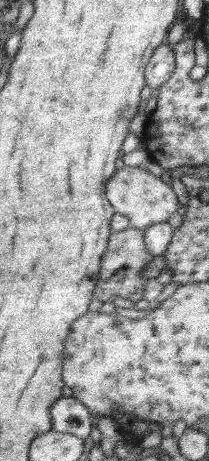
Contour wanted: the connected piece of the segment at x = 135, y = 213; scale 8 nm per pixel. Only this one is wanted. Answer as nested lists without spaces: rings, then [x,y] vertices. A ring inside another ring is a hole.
[[[126,165],[117,170],[117,174],[107,182],[106,193],[116,212],[127,216],[132,226],[141,230],[157,223],[167,222],[169,216],[175,214],[179,206],[173,188],[167,186],[161,178],[141,168]]]

